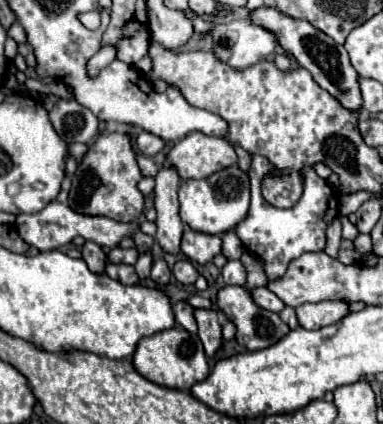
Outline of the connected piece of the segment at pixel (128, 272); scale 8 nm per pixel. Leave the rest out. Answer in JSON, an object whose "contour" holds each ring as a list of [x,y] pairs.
{"contour":[[[107,262],[107,276],[123,282],[125,286],[131,286],[131,284],[139,282],[139,278],[135,274],[135,268],[127,266],[127,264],[111,264],[111,262]]]}

